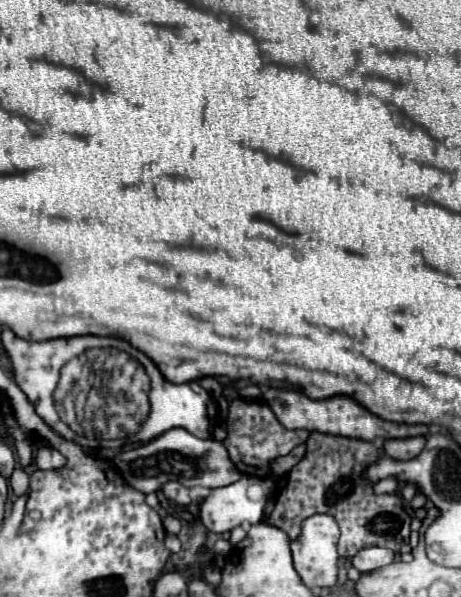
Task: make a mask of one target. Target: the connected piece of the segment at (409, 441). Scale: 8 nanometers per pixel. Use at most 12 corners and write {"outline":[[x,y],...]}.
{"outline":[[425,438],[385,440],[385,454],[411,460],[425,448]]}

